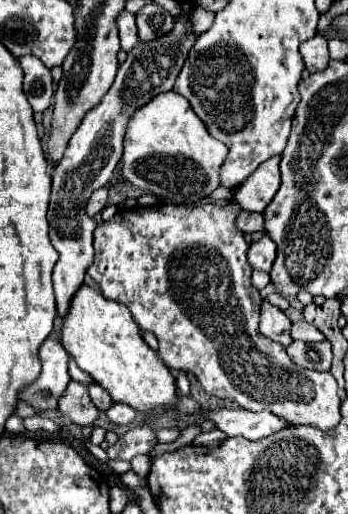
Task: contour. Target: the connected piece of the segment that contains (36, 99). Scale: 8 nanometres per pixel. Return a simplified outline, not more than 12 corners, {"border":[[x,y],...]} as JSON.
{"border":[[35,55],[19,57],[33,111],[53,99],[51,71]]}

